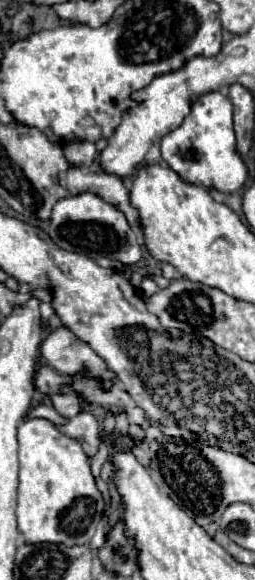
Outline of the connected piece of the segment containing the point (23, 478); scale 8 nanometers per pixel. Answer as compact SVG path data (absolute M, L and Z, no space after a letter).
M27 418L19 432L19 498L17 522L27 544L89 544L103 514L103 494L91 474L81 444L65 436L45 418Z

